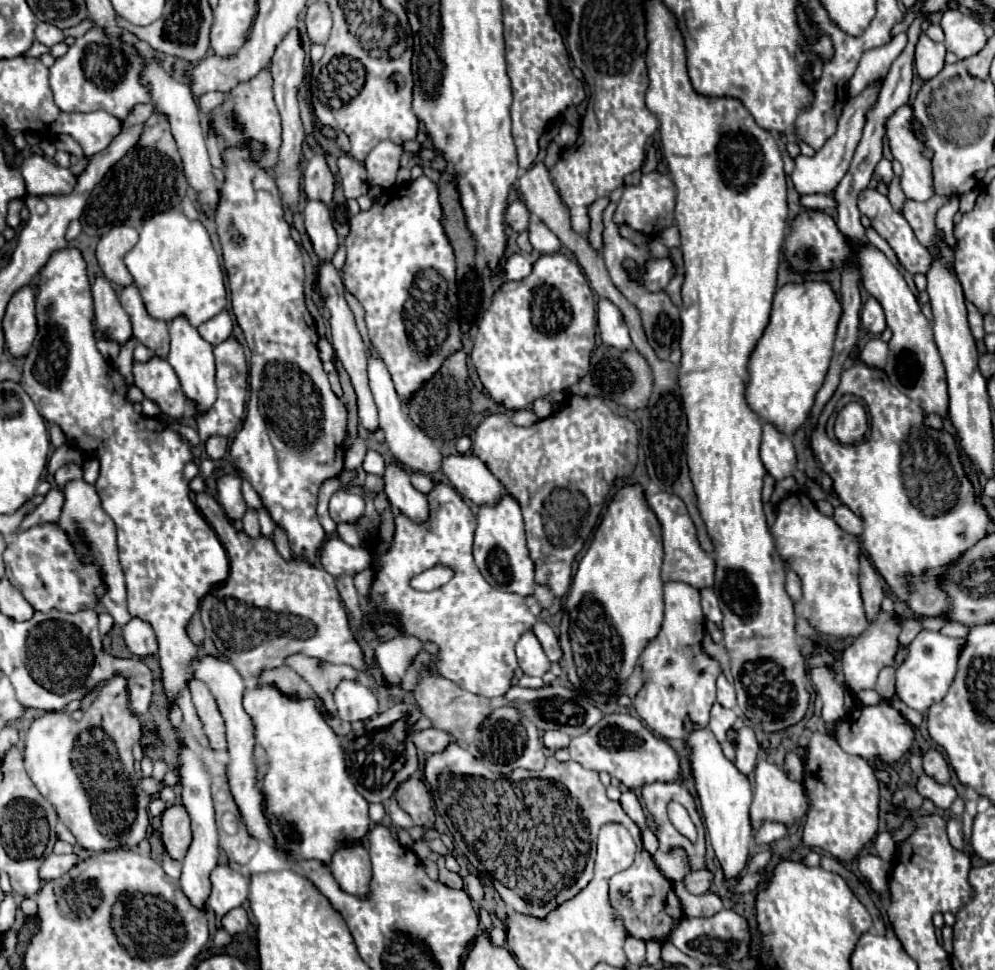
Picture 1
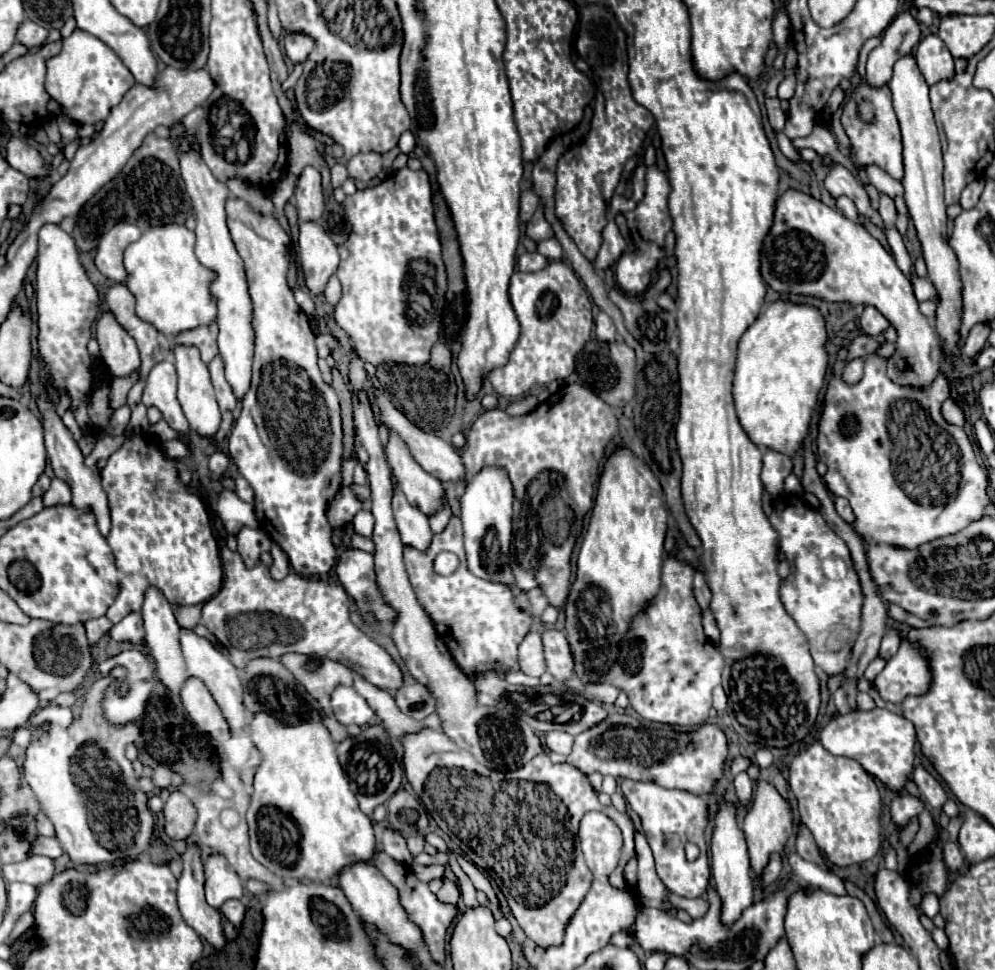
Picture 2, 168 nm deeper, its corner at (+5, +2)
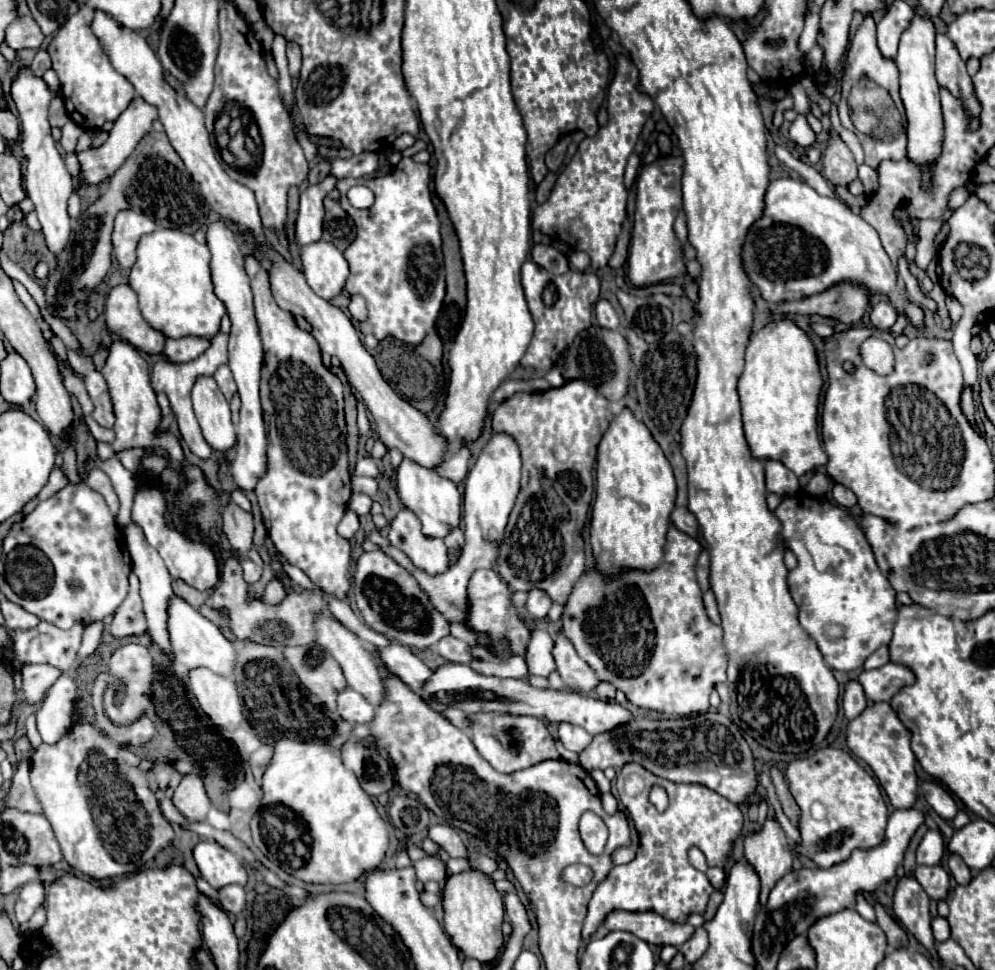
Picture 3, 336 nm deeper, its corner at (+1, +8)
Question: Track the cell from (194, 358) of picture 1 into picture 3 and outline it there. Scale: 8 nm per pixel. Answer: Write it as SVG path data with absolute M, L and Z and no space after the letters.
M199 377L191 391L193 409L201 425L203 437L211 449L229 453L237 443L237 431L231 423L227 399L221 395L213 377Z

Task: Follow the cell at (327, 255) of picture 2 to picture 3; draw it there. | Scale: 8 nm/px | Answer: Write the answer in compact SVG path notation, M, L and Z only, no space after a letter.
M317 241L301 249L303 273L309 287L323 299L337 297L349 277L349 265L343 253L333 243Z

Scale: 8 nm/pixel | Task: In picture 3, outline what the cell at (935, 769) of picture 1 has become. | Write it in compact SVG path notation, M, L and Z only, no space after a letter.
M921 783L921 793L925 795L927 803L941 819L953 819L957 815L957 805L951 795L937 783Z

